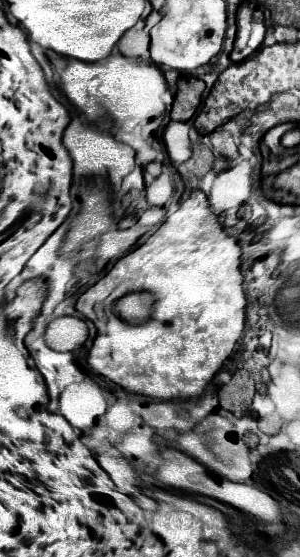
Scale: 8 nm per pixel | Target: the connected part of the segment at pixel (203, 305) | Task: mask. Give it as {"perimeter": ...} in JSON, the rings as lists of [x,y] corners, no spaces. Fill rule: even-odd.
{"perimeter":[[[195,189],[143,245],[121,257],[103,279],[91,285],[77,299],[75,309],[91,319],[97,329],[93,345],[87,353],[87,363],[99,375],[111,379],[125,391],[147,395],[151,399],[199,397],[231,357],[237,341],[245,333],[247,297],[243,291],[241,275],[241,245],[217,223],[205,193]],[[129,289],[147,289],[155,295],[155,311],[149,321],[129,325],[113,315],[113,301],[121,295],[127,295]]]}

